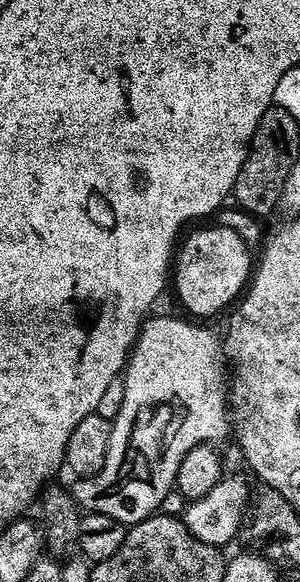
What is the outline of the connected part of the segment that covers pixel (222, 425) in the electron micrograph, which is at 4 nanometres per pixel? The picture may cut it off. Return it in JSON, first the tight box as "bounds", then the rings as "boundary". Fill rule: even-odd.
{"bounds":[70,316,230,525],"boundary":[[[150,316],[143,325],[140,326],[139,335],[135,340],[132,350],[128,356],[128,362],[123,372],[123,391],[121,409],[118,411],[114,420],[112,421],[108,454],[105,457],[105,466],[97,475],[91,477],[76,478],[73,487],[70,486],[70,493],[78,505],[84,512],[97,513],[107,515],[110,518],[117,519],[126,525],[132,525],[137,522],[144,521],[149,516],[152,516],[162,505],[163,499],[172,492],[176,473],[183,461],[183,457],[191,451],[191,449],[203,445],[215,445],[216,442],[225,438],[230,434],[230,418],[229,418],[229,369],[226,360],[226,350],[222,345],[222,340],[219,335],[213,332],[187,323],[181,319],[173,317],[155,317]]]}

